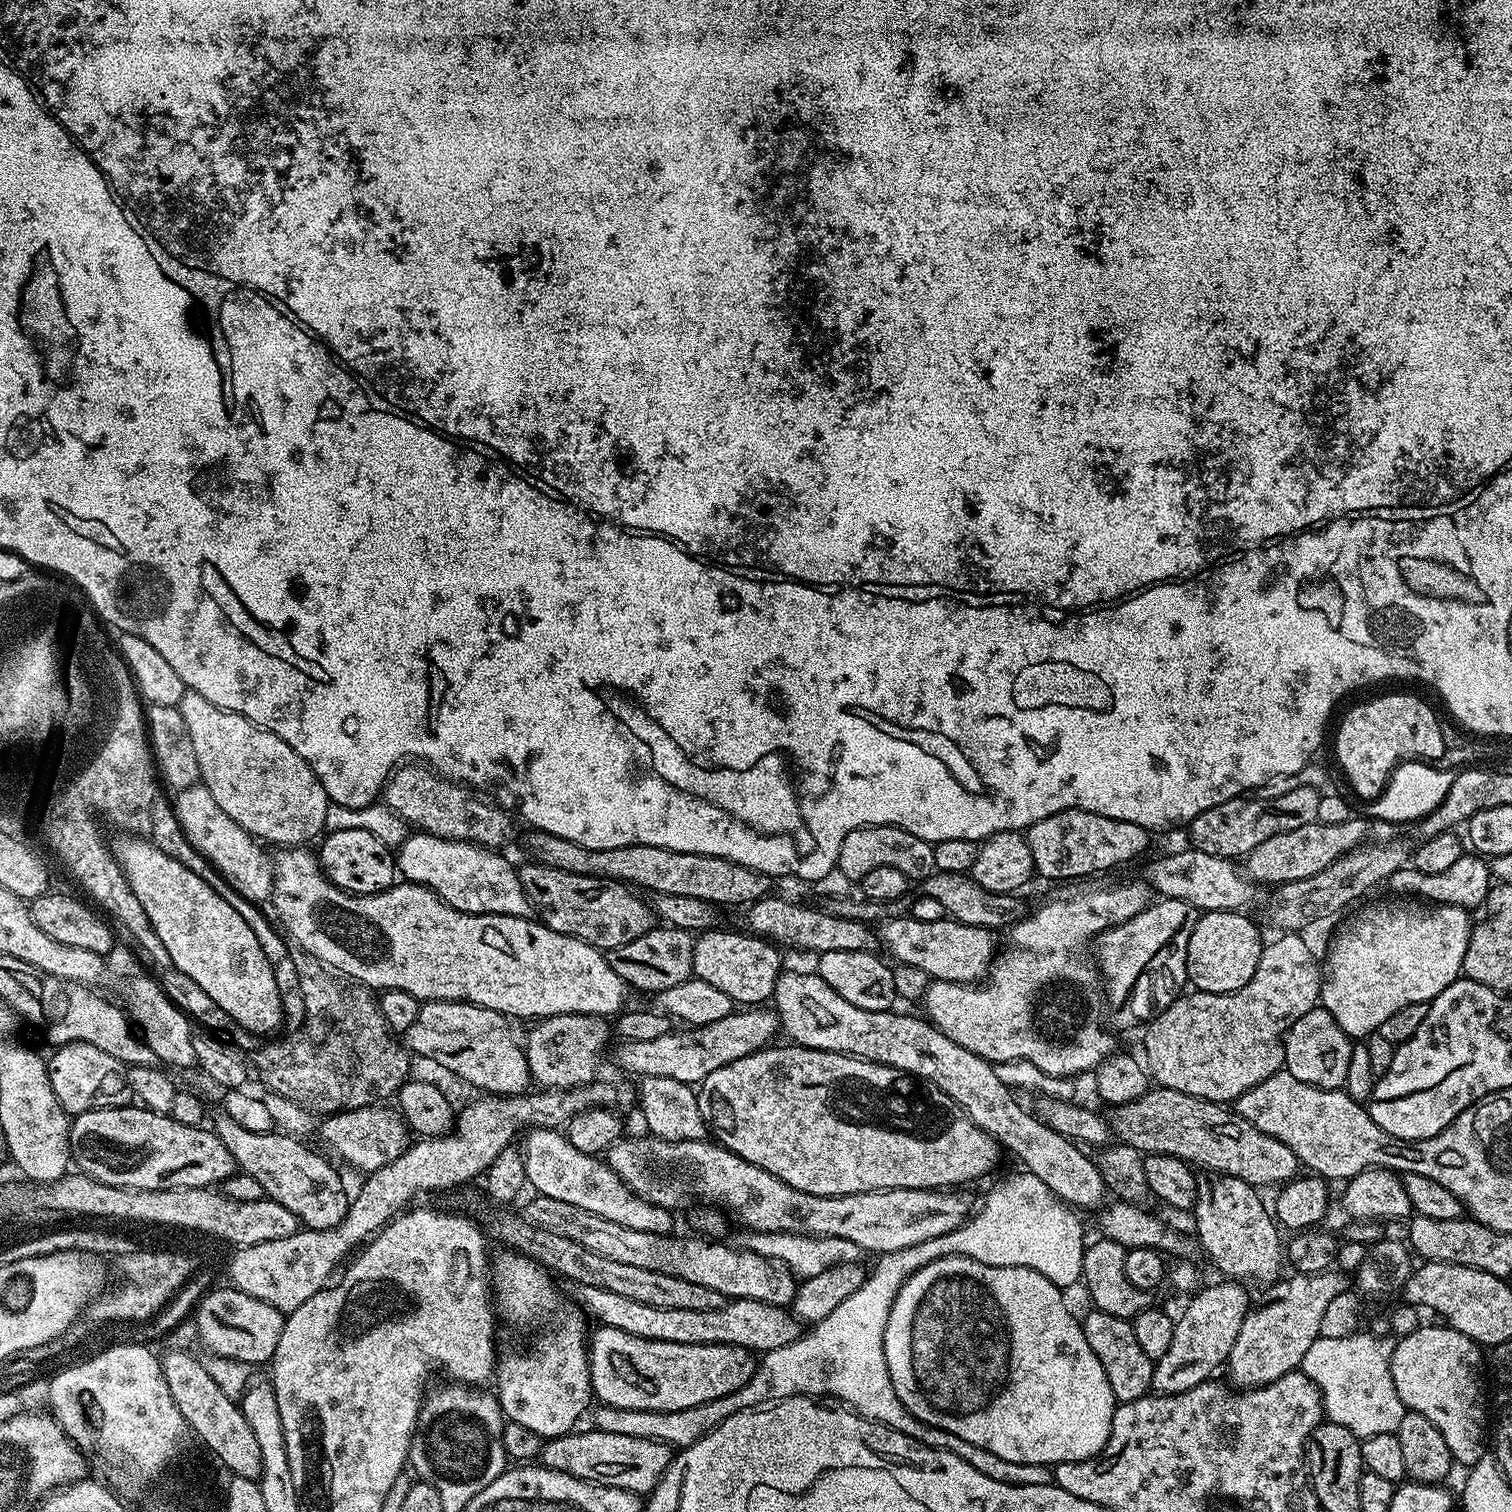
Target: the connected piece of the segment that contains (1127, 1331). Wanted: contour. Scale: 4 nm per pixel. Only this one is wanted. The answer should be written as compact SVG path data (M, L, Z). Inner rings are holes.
M1089 1311L1088 1317L1083 1317L1086 1342L1090 1342L1090 1350L1094 1350L1094 1358L1102 1362L1102 1370L1106 1370L1106 1382L1110 1382L1110 1392L1117 1402L1125 1404L1149 1395L1152 1387L1153 1360L1145 1354L1134 1335L1131 1320L1123 1320L1114 1314Z

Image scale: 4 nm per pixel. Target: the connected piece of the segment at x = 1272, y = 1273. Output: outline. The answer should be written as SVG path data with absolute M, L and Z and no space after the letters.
M1217 1175L1212 1184L1212 1196L1201 1194L1196 1198L1195 1239L1208 1260L1221 1273L1221 1277L1237 1281L1245 1286L1264 1284L1271 1286L1281 1279L1280 1263L1286 1260L1286 1248L1280 1244L1281 1229L1273 1213L1264 1205L1253 1185L1242 1178Z

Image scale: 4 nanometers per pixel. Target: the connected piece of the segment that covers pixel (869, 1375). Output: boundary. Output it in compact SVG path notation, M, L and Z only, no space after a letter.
M1027 1170L1019 1171L1008 1175L1004 1182L994 1185L982 1208L969 1215L956 1230L942 1234L941 1237L930 1238L927 1242L918 1242L918 1246L910 1246L906 1250L883 1253L872 1272L870 1268L865 1275L862 1286L858 1286L858 1290L854 1290L854 1294L850 1294L850 1298L846 1298L842 1306L838 1306L826 1319L819 1320L814 1325L813 1332L816 1333L813 1336L801 1335L799 1340L778 1350L763 1353L756 1365L754 1378L750 1378L750 1382L746 1382L742 1390L734 1390L734 1394L726 1394L726 1398L714 1398L714 1402L706 1402L702 1406L690 1406L690 1410L673 1412L622 1410L609 1404L600 1404L591 1409L591 1427L606 1434L630 1434L634 1438L660 1440L679 1450L698 1442L698 1438L714 1430L714 1426L718 1426L735 1412L747 1412L791 1396L815 1396L831 1398L851 1408L857 1416L885 1424L926 1446L958 1454L958 1458L970 1462L974 1470L982 1470L986 1478L1026 1486L1053 1483L1054 1472L1047 1464L1006 1462L1006 1458L998 1458L998 1454L990 1454L990 1450L982 1450L982 1446L974 1446L963 1438L958 1438L958 1434L950 1434L916 1420L914 1414L910 1414L910 1410L902 1406L898 1394L894 1394L884 1353L886 1318L890 1318L893 1298L906 1278L910 1278L910 1274L914 1274L922 1266L930 1266L930 1262L938 1262L938 1258L962 1256L990 1266L1036 1269L1062 1290L1079 1283L1083 1275L1081 1264L1086 1247L1084 1230L1077 1217L1079 1215L1057 1199L1036 1174Z

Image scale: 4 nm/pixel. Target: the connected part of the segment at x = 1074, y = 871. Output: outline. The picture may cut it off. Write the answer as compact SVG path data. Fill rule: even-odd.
M1068 808L1050 818L1042 818L1042 822L1034 822L1026 829L1035 875L1045 876L1048 880L1064 880L1060 882L1092 878L1095 872L1108 872L1119 864L1138 859L1148 848L1148 836L1149 829L1134 826L1134 822L1106 818L1081 808Z

